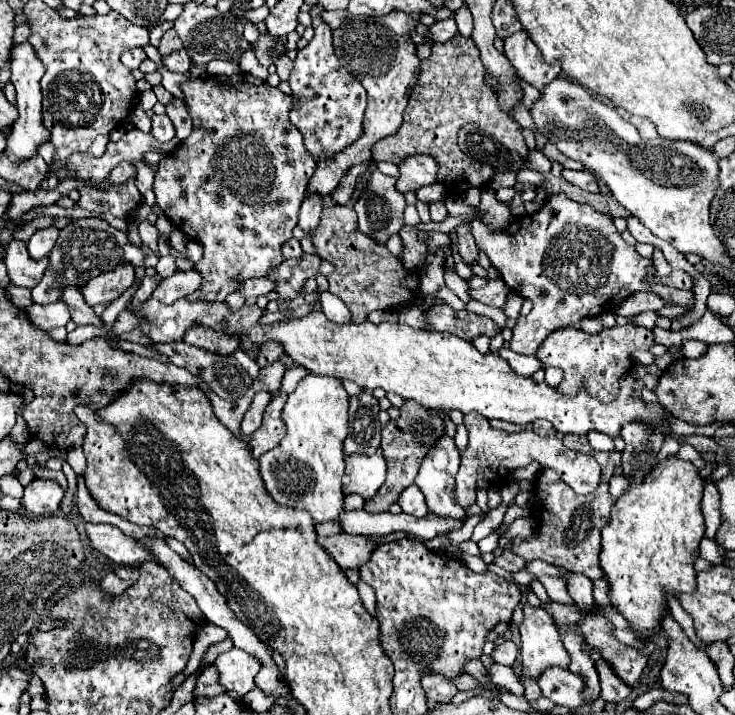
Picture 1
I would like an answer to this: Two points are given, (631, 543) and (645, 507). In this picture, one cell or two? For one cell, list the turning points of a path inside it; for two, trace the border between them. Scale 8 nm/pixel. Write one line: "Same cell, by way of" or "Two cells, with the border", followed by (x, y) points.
Same cell, by way of (646, 525)

